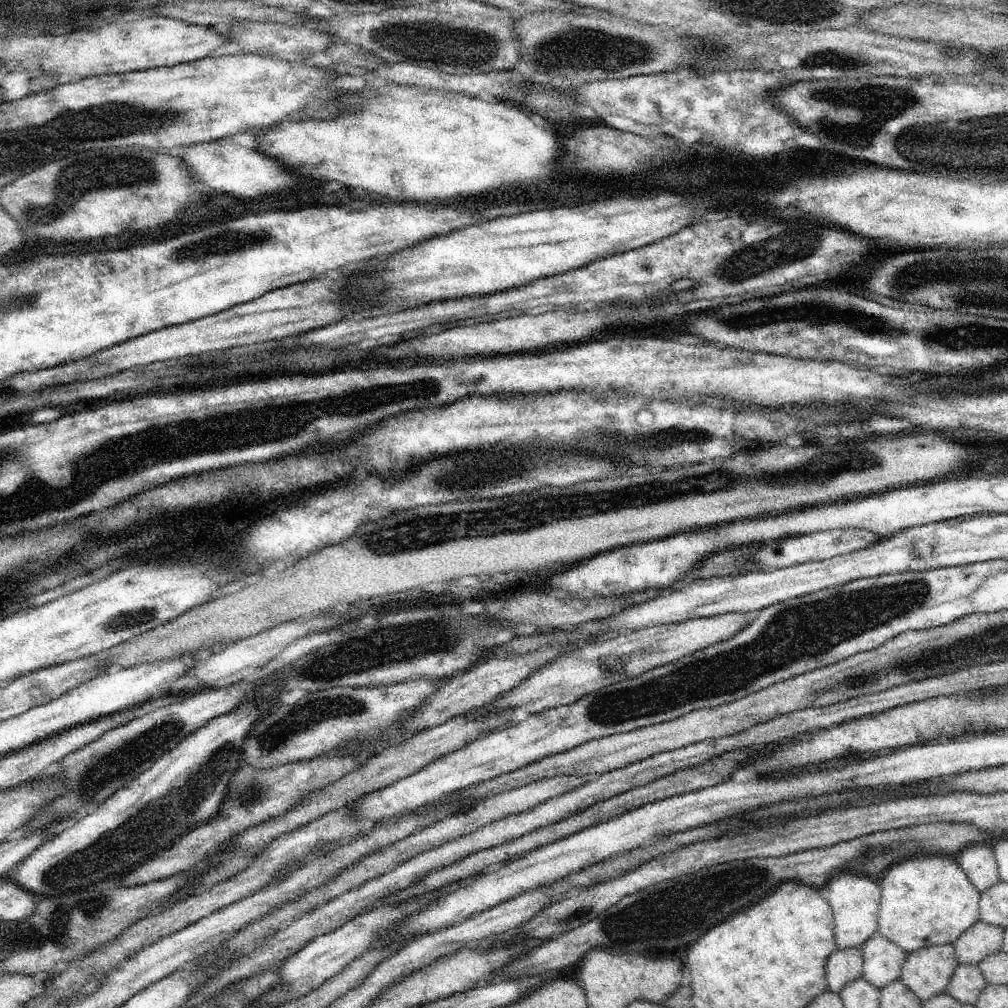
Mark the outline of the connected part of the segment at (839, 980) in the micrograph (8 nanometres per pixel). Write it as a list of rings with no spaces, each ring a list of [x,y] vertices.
[[[844,948],[834,950],[826,963],[826,980],[828,988],[840,995],[846,984],[863,977],[863,954],[861,948]]]

